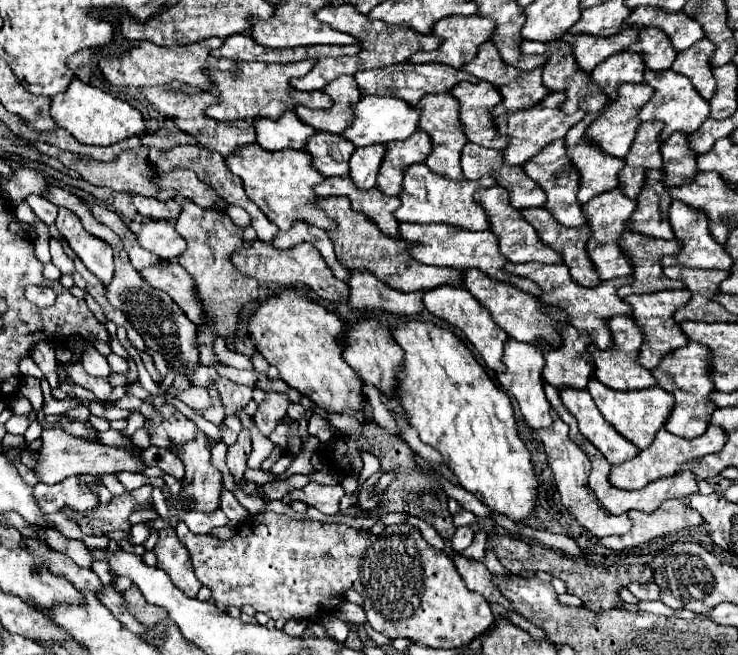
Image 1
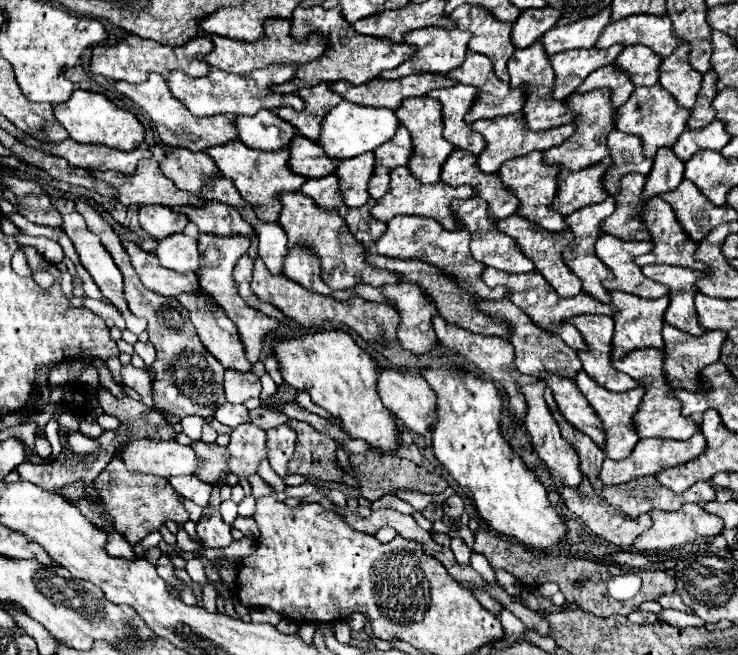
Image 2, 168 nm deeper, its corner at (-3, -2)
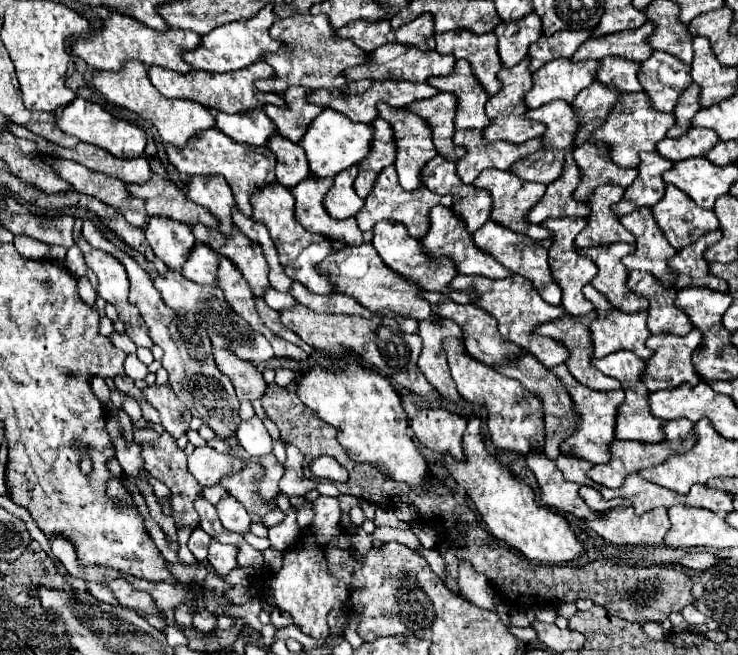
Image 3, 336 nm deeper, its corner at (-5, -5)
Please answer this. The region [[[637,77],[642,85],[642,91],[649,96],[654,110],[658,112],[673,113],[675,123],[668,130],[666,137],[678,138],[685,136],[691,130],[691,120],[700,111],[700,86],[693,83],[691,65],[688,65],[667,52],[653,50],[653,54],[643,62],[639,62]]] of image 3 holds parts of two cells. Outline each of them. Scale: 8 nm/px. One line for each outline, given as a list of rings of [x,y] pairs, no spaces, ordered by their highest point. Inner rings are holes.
[[[653,50],[646,61],[639,63],[637,77],[654,110],[673,113],[682,90],[693,84],[691,65],[657,50]]]
[[[693,83],[685,90],[682,90],[681,97],[677,102],[677,107],[674,107],[673,114],[675,123],[668,130],[666,137],[678,138],[685,136],[688,130],[691,130],[691,120],[700,111],[699,105],[700,86]]]

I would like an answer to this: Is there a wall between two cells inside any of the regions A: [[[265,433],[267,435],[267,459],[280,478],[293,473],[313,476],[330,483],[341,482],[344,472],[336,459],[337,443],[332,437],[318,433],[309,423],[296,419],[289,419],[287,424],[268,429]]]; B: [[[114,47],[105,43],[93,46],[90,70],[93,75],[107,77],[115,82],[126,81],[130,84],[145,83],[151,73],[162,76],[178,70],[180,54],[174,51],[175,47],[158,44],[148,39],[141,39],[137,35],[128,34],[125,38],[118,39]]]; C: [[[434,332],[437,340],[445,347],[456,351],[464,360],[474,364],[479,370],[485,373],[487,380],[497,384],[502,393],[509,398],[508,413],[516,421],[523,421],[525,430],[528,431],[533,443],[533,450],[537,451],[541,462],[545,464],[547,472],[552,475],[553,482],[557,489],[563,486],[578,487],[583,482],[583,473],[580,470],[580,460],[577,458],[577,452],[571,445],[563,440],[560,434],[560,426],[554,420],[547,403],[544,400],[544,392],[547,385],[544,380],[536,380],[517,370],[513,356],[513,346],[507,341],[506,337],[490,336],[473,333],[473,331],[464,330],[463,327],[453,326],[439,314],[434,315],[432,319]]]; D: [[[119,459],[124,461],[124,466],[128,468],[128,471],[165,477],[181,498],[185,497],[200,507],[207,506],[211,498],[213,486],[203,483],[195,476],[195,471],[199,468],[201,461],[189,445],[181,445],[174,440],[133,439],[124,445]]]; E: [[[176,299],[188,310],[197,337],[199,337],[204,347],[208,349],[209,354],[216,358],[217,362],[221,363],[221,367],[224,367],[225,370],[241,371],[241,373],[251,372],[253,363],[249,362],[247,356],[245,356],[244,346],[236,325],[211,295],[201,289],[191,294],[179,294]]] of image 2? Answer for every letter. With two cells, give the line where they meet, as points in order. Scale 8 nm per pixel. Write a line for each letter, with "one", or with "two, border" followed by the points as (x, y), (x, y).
A: two, border (287, 423), (296, 434), (294, 450), (287, 462), (289, 473)
B: one
C: two, border (537, 380), (523, 383), (518, 388), (526, 401), (524, 420)
D: two, border (194, 474), (172, 475), (167, 478)
E: one

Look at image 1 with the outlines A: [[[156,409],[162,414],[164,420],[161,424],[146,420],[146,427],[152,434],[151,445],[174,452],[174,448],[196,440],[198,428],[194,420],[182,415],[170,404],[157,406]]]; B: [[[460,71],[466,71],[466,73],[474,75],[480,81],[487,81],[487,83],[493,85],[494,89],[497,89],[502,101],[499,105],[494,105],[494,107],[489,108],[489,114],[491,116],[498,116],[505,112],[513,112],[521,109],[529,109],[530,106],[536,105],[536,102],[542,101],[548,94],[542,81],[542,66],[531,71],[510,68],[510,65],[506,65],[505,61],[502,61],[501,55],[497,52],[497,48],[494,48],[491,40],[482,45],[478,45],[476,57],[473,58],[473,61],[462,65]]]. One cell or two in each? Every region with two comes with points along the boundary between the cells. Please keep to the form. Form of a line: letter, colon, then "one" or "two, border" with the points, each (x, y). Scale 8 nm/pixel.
A: one
B: one

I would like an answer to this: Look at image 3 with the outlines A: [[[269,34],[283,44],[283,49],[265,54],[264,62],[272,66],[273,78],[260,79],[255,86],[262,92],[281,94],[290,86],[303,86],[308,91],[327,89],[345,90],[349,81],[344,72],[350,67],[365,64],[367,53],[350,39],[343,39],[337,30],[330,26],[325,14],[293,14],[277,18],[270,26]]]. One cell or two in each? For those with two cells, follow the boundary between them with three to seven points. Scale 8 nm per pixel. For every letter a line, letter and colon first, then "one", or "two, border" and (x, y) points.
A: one

